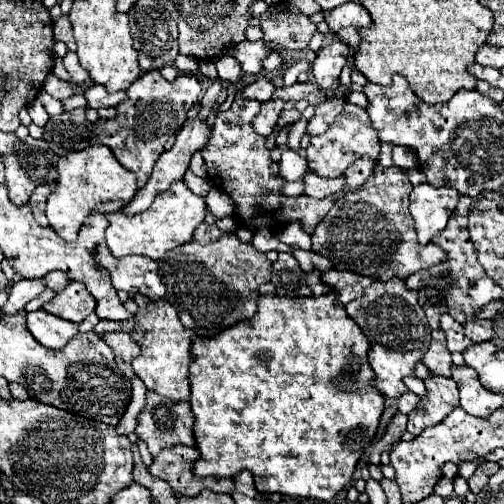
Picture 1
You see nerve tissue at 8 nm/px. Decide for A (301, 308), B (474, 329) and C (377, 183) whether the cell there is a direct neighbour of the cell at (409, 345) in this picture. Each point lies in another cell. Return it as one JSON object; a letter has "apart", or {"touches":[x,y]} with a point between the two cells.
{"A":{"touches":[367,351]},"B":"apart","C":{"touches":[390,279]}}

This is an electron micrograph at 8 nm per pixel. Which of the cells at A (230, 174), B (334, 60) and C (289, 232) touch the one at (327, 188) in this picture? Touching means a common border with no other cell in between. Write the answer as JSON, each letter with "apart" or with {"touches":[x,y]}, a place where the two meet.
{"A":{"touches":[319,198]},"B":"apart","C":"apart"}

